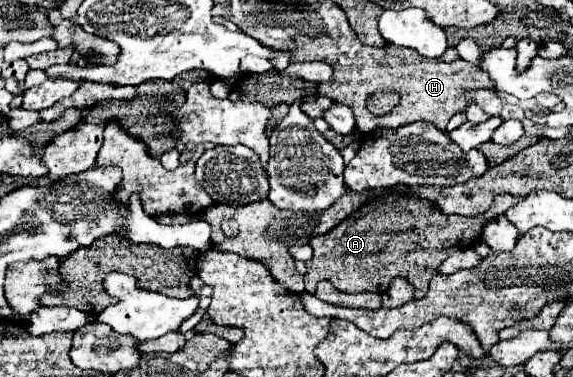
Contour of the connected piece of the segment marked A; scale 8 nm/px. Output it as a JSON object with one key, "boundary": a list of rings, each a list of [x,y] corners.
{"boundary":[[[390,189],[382,197],[374,197],[364,203],[364,209],[346,217],[330,233],[310,239],[314,249],[312,261],[306,263],[308,273],[304,275],[306,291],[314,293],[318,279],[330,279],[332,285],[344,293],[374,291],[384,293],[388,281],[396,275],[406,277],[414,283],[414,297],[422,299],[428,293],[428,283],[436,273],[438,265],[450,257],[456,249],[472,247],[482,237],[482,227],[488,215],[502,215],[502,211],[520,201],[520,197],[498,195],[494,205],[476,217],[446,215],[434,201],[422,201],[420,197],[410,197],[406,189]]]}

